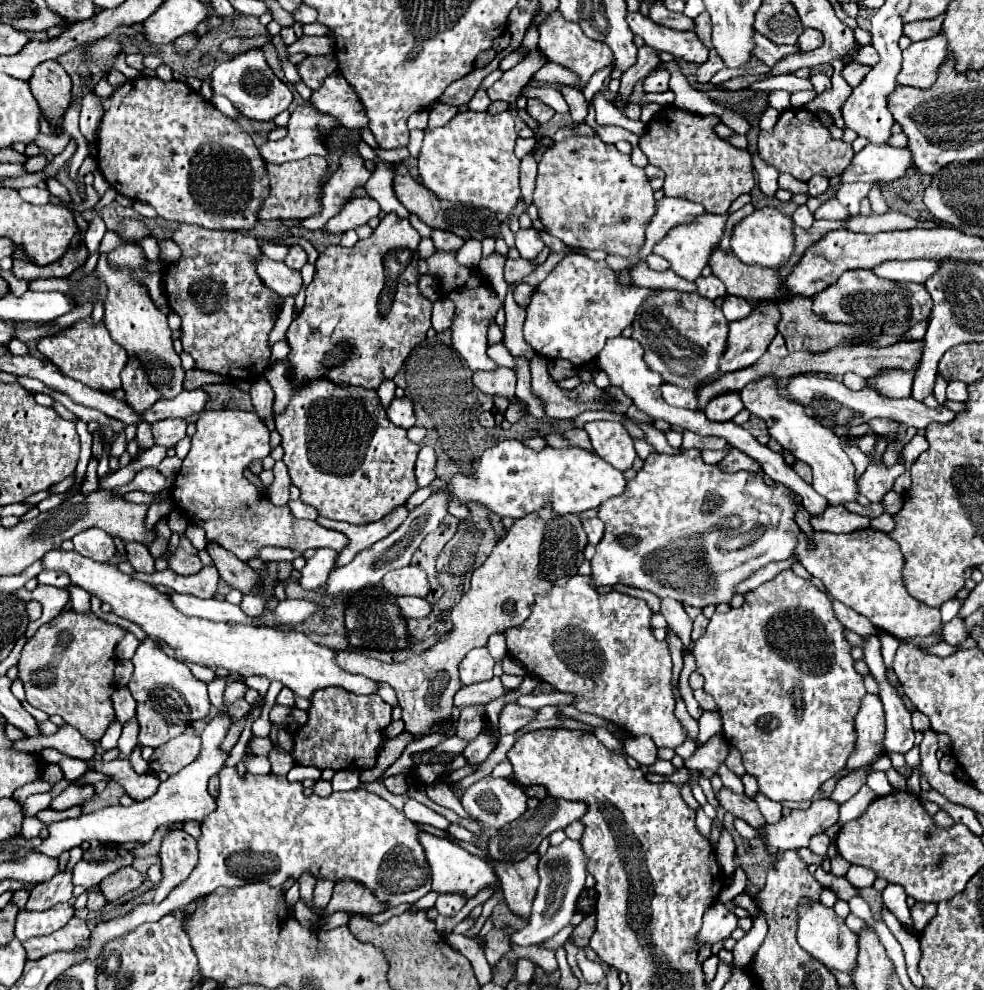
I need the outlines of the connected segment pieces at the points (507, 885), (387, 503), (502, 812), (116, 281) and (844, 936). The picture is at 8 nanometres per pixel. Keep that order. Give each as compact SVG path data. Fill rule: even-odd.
M532 852L532 856L526 856L522 862L488 860L488 863L494 866L508 908L514 914L530 916L532 900L538 888L538 852Z
M328 378L306 380L304 384L296 384L296 392L292 392L292 402L284 412L276 412L276 430L282 436L284 448L284 464L288 466L288 474L292 484L300 490L300 500L318 510L320 516L330 520L344 520L350 524L368 524L386 516L396 506L404 504L416 490L414 478L414 462L420 446L406 438L406 430L394 426L376 392L368 388L352 388L332 384Z
M484 776L484 780L472 784L462 796L462 806L468 816L494 830L522 816L528 808L526 804L528 796L524 796L524 788L510 778Z
M103 253L98 259L94 270L94 276L108 286L108 298L106 298L106 310L104 310L104 324L116 340L116 344L124 346L130 358L138 358L140 366L144 368L150 384L160 392L162 398L176 398L184 390L184 376L186 370L180 364L180 356L176 354L172 346L172 330L168 328L166 314L160 312L148 292L138 284L132 282L128 276L128 270L114 270L108 268L108 253Z
M802 902L800 908L800 922L798 922L798 944L810 952L816 960L826 964L826 968L834 968L838 972L852 974L852 968L856 968L856 956L858 956L858 944L856 944L856 934L844 924L842 918L834 914L832 908L822 906L820 902L806 904Z

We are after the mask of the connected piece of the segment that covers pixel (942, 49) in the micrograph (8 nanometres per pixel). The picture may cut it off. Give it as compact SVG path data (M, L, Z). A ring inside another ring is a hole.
M940 32L940 36L910 44L904 50L904 62L898 74L898 84L930 88L936 80L936 70L944 62L946 54L948 54L948 40L944 32Z

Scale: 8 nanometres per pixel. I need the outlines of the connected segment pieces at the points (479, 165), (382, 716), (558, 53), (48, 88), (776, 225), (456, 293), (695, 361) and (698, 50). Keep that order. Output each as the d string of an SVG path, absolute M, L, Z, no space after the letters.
M510 110L500 114L458 112L446 126L426 132L418 156L422 184L438 198L458 198L462 204L474 204L500 216L508 216L520 198L520 160L514 154L516 138L518 134Z
M322 688L314 692L308 708L308 722L292 732L292 758L300 766L314 766L320 770L344 770L344 768L372 768L378 758L378 750L384 746L382 734L392 722L392 706L378 694L358 696L344 692L342 688Z
M554 12L550 14L550 18L540 26L540 50L542 54L550 60L550 62L556 62L556 64L562 64L564 68L572 70L576 76L578 76L578 90L584 90L588 80L602 68L606 66L612 66L614 64L614 56L612 56L612 50L604 44L604 42L596 42L592 38L588 38L578 24L574 22L568 22L560 16L560 12Z
M44 60L38 64L30 78L30 88L48 120L64 116L72 100L72 81L60 62Z
M758 208L750 216L742 218L734 230L732 230L732 240L730 240L730 252L738 256L744 264L756 264L756 266L766 266L766 268L778 268L782 266L794 250L794 240L792 240L792 218L784 216L776 208Z
M436 250L428 260L428 270L432 276L440 282L442 298L452 300L456 310L452 318L452 346L458 350L458 354L466 360L470 370L496 370L496 364L490 362L486 356L488 348L488 328L494 322L498 310L500 310L500 298L492 290L492 286L482 278L482 274L474 268L462 266L456 260L456 252L440 252Z
M652 292L640 306L632 330L632 338L644 348L648 368L680 388L700 388L700 380L714 376L728 346L728 320L712 300L704 300L698 292Z
M640 10L628 12L626 16L630 30L644 38L644 42L656 50L664 50L674 54L676 58L684 58L688 62L706 62L708 60L708 48L698 40L694 32L678 32L666 26L652 24L648 16L642 16Z

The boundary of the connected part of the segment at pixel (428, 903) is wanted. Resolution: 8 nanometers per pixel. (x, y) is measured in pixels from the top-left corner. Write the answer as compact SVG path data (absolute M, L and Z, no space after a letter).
M430 891L428 894L423 896L418 902L414 903L411 910L429 910L434 907L435 902L438 898L439 894L433 891Z

